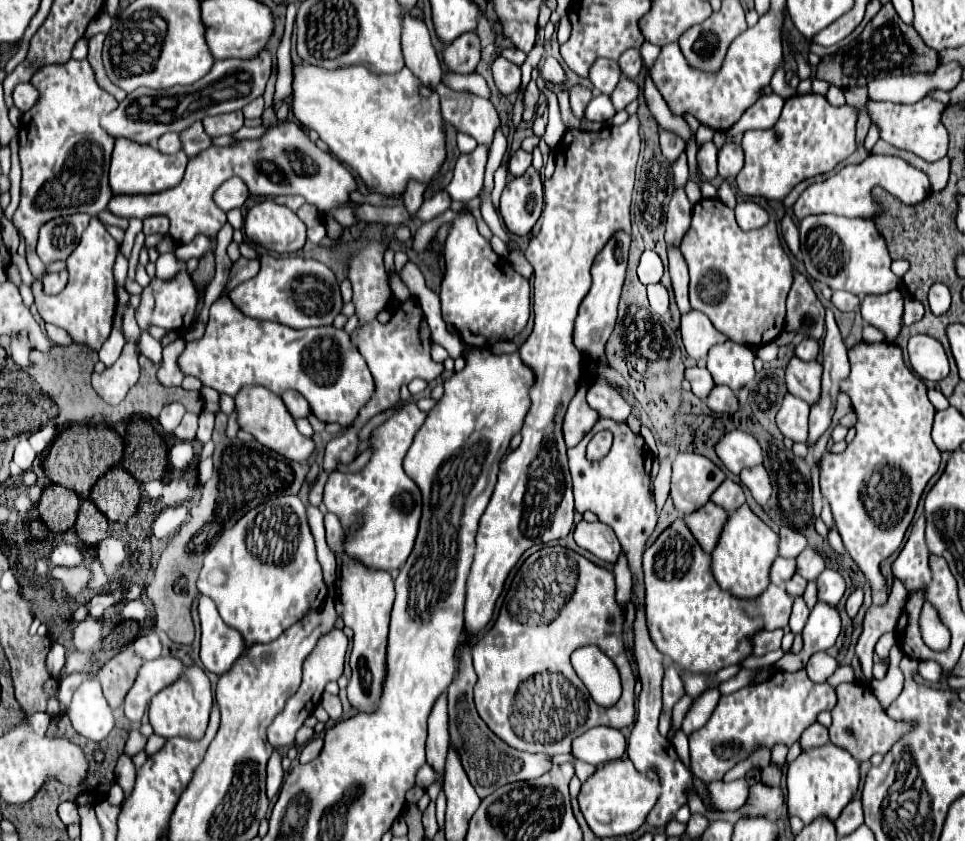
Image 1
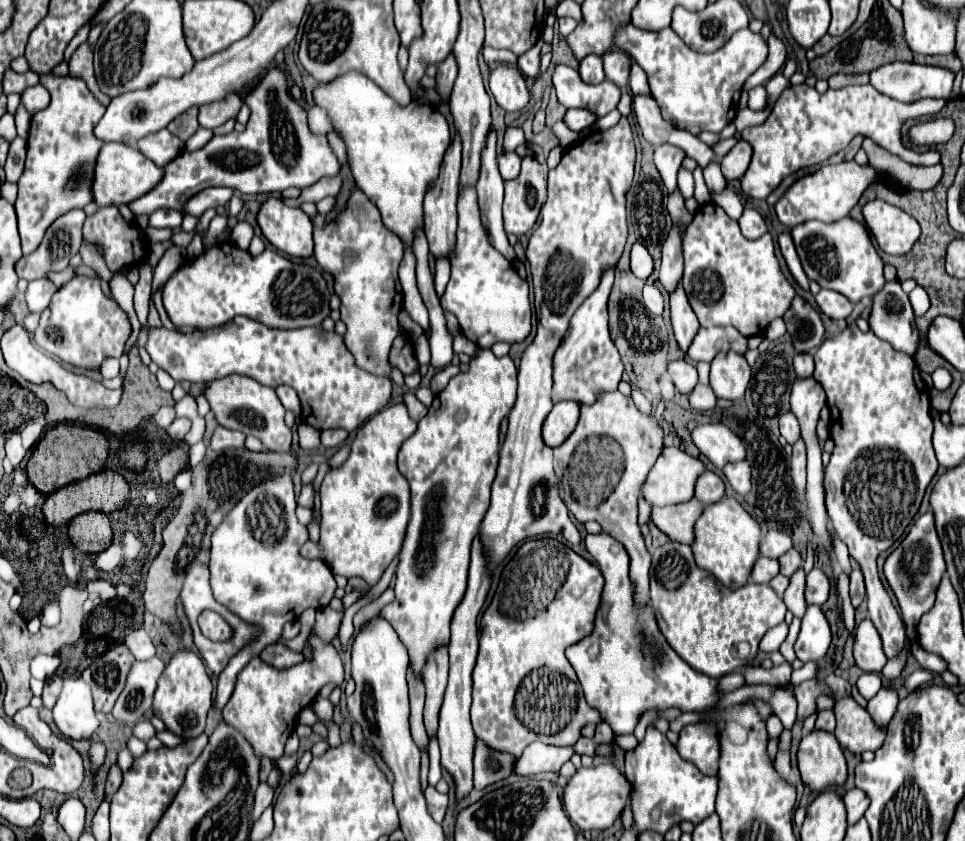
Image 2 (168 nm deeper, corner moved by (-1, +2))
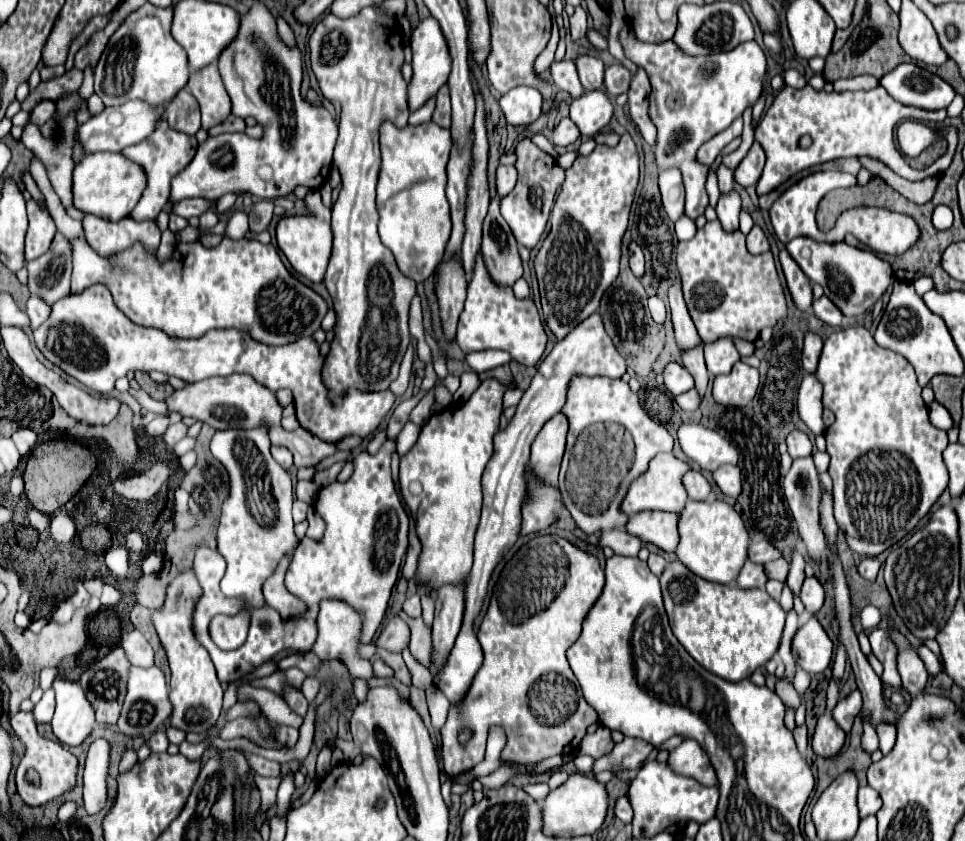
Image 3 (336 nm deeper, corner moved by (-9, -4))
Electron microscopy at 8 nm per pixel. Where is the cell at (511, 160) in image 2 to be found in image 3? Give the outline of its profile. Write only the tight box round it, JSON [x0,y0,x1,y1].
[496,165,516,197]

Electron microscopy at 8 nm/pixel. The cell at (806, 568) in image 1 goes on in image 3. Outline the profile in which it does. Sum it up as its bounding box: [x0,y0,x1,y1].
[764,559,788,581]

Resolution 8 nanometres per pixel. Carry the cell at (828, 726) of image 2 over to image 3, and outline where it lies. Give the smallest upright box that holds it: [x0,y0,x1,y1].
[832,689,862,733]

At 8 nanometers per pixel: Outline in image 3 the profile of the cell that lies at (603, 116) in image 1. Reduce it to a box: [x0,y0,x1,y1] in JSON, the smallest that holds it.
[552,117,580,147]

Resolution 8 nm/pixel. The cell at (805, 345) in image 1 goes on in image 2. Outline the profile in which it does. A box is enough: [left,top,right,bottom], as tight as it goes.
[794,353,814,377]

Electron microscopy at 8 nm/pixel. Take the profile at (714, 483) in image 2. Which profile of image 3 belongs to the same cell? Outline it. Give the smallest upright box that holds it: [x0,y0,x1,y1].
[684,471,712,501]

